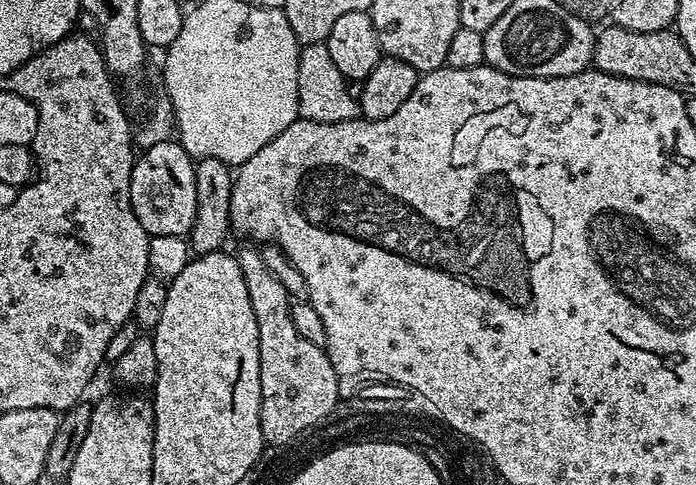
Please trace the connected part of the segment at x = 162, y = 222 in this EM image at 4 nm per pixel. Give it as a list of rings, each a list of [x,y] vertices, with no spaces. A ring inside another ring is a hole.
[[[181,155],[180,164],[133,163],[130,178],[130,202],[138,222],[148,231],[149,237],[176,235],[187,237],[196,221],[194,198],[194,161],[191,156]]]

